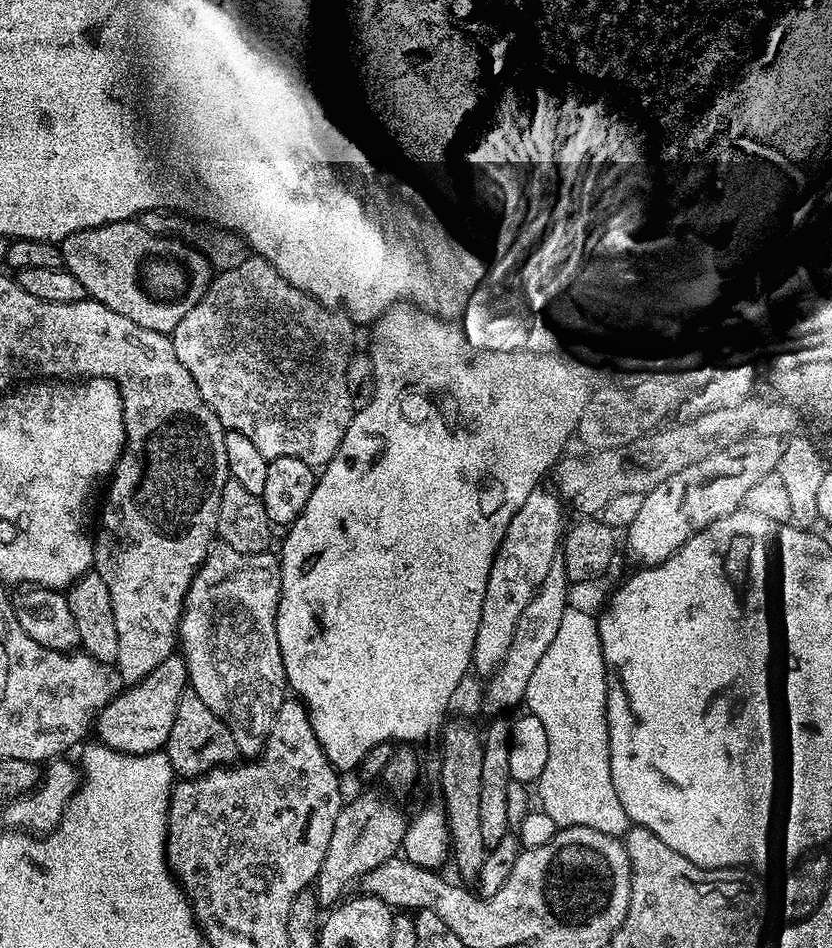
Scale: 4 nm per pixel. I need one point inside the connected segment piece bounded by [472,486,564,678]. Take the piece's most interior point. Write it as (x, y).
(530, 547)

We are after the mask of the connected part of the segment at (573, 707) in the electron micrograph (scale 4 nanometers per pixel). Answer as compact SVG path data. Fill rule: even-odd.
M576 606L569 607L567 612L562 614L562 622L558 622L558 635L554 637L554 642L550 642L550 647L546 649L546 654L542 654L542 659L538 662L538 667L534 669L534 674L530 677L530 686L526 686L524 704L527 711L538 722L542 722L542 727L546 729L546 742L550 742L550 755L546 757L546 770L542 770L538 781L540 788L539 807L554 820L560 828L573 828L574 826L586 826L590 830L602 830L602 834L623 837L630 827L630 821L626 810L622 810L622 802L618 802L618 794L614 794L614 778L610 778L610 734L608 733L608 671L604 668L604 655L600 646L600 631L598 620L594 615L583 612Z

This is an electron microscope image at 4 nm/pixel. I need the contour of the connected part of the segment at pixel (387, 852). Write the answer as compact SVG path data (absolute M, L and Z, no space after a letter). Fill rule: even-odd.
M372 796L349 799L334 822L334 834L330 834L330 850L322 862L322 870L316 875L314 891L317 900L324 906L335 906L349 895L348 887L359 881L365 872L382 866L390 857L401 851L404 832L409 821L396 813L388 800L375 800Z

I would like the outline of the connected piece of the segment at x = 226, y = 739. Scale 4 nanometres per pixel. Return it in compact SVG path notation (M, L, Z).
M191 690L182 694L166 751L173 773L180 778L201 776L215 768L231 766L238 760L234 734L230 734L226 722L222 722L222 718L218 718L218 714L214 714L214 710L210 710L210 706Z

